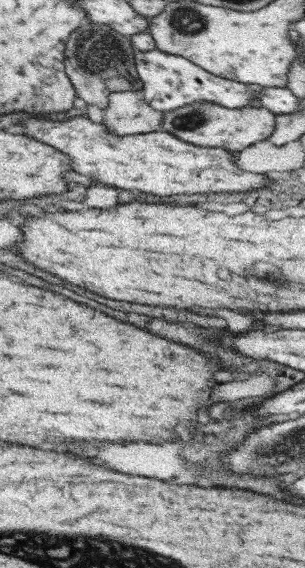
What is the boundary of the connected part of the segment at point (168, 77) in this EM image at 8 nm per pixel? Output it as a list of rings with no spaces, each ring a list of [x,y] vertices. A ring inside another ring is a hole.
[[[155,49],[145,52],[135,51],[134,58],[138,76],[143,82],[140,91],[143,99],[146,99],[153,109],[167,113],[193,102],[204,101],[218,103],[231,109],[250,105],[249,98],[252,91],[247,88],[247,84],[217,77],[184,57],[166,54]]]

